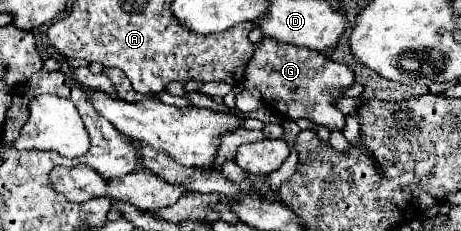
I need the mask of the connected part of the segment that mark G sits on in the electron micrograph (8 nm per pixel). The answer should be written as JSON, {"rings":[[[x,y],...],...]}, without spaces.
{"rings":[[[263,38],[259,46],[255,46],[255,54],[251,64],[247,66],[243,86],[247,90],[259,90],[265,104],[273,106],[279,114],[289,120],[307,118],[317,126],[333,130],[343,130],[345,116],[335,108],[335,100],[343,96],[343,92],[353,84],[355,76],[347,64],[333,62],[331,58],[307,50],[297,48],[293,44],[279,42],[275,38]]]}

